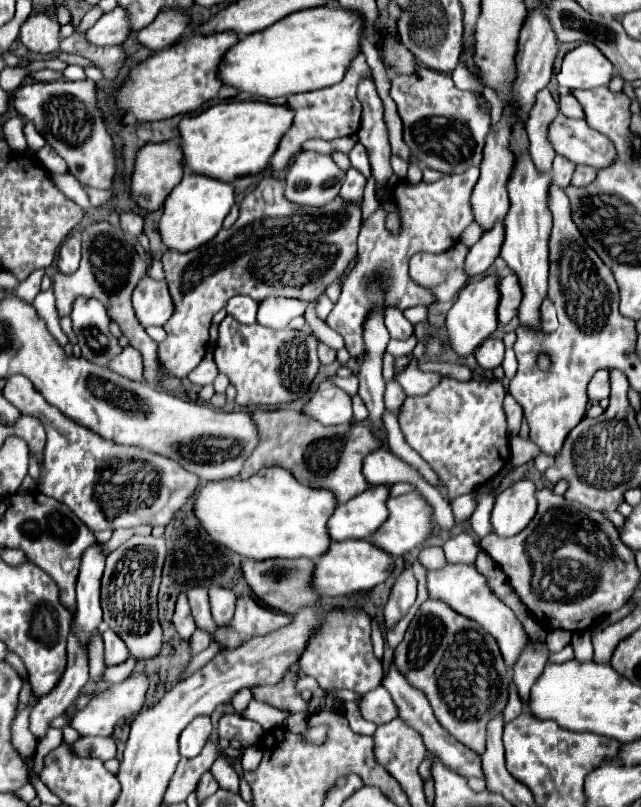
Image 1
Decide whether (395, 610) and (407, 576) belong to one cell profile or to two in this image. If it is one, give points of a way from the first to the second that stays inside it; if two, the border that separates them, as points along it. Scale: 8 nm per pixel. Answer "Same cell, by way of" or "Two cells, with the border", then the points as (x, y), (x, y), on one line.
Same cell, by way of (393, 606)

